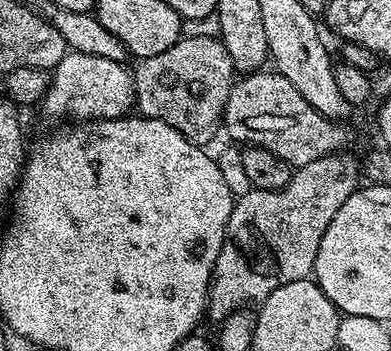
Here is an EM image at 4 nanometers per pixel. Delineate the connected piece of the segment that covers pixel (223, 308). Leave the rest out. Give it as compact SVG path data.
M335 153L308 161L308 165L291 174L288 185L279 191L252 189L235 198L224 245L210 279L208 315L215 319L215 324L221 325L232 312L247 305L261 304L272 289L280 289L288 281L305 279L313 272L324 229L336 217L336 209L360 186L359 160L357 163L346 154Z

